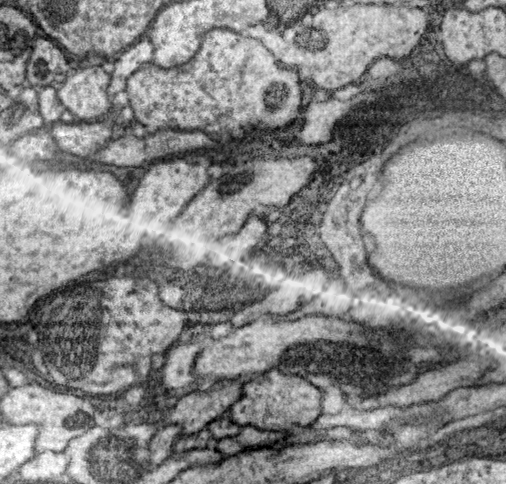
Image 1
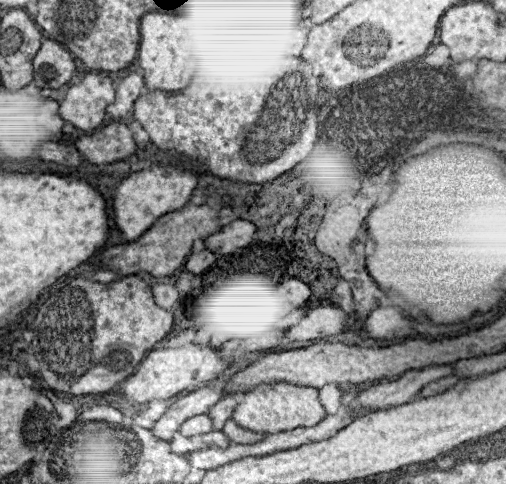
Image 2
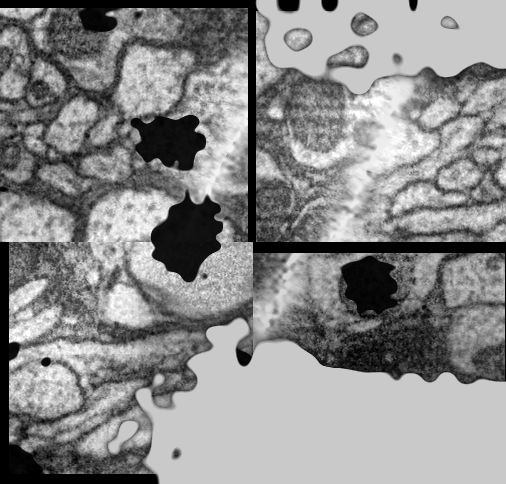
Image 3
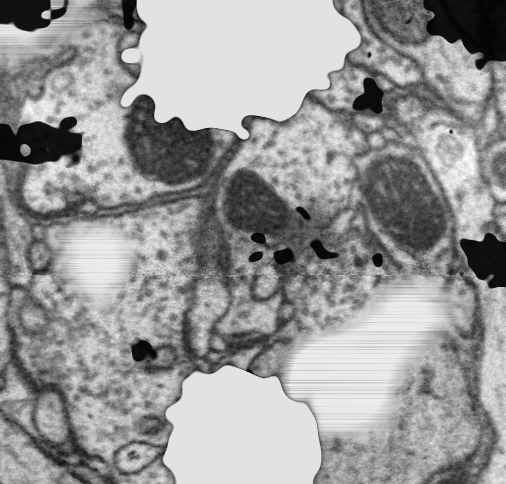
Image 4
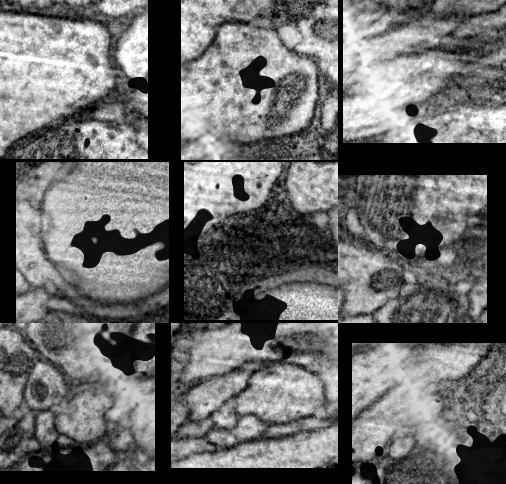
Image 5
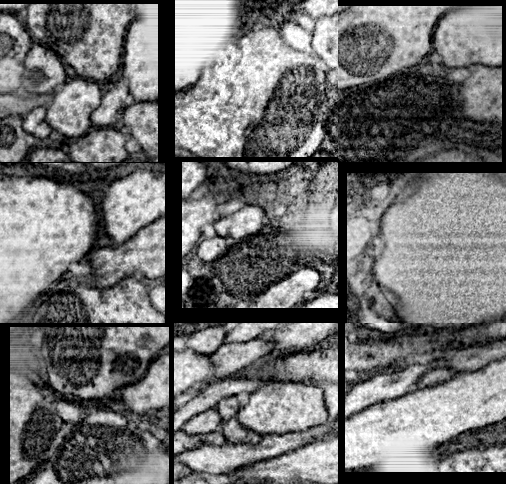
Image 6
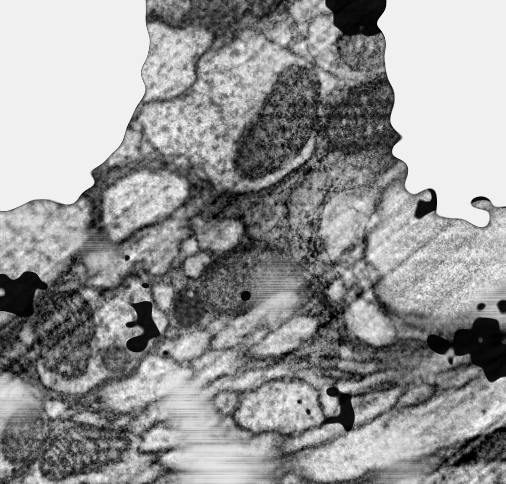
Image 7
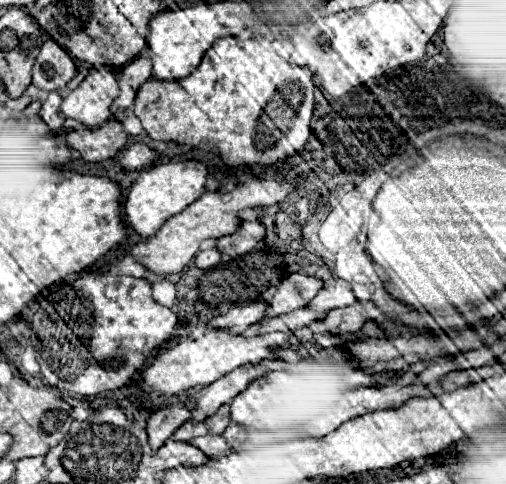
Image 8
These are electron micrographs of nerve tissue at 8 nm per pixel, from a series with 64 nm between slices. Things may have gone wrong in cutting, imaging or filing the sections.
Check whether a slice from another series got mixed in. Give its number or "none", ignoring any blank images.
4

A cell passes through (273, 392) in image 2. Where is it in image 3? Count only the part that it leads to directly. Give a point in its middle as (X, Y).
(45, 391)

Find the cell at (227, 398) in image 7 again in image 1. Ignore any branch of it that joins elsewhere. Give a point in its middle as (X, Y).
(221, 429)

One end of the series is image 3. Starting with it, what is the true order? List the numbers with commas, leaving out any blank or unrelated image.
3, 7, 6, 2, 8, 5, 1

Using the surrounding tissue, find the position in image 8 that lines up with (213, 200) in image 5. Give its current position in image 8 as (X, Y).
(372, 51)

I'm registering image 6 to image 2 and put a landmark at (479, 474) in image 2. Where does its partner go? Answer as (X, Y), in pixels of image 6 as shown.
(486, 462)

